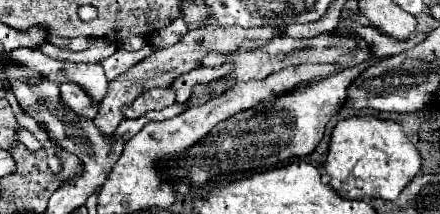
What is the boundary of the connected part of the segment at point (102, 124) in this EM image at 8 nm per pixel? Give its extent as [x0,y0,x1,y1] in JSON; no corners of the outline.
[93,26,277,136]

